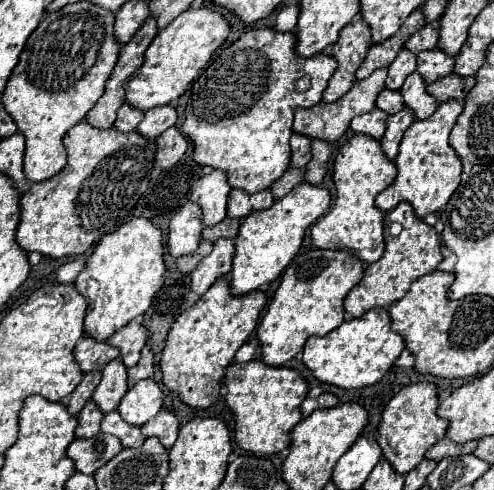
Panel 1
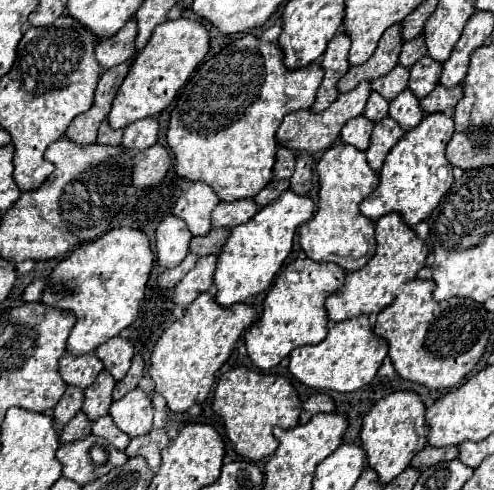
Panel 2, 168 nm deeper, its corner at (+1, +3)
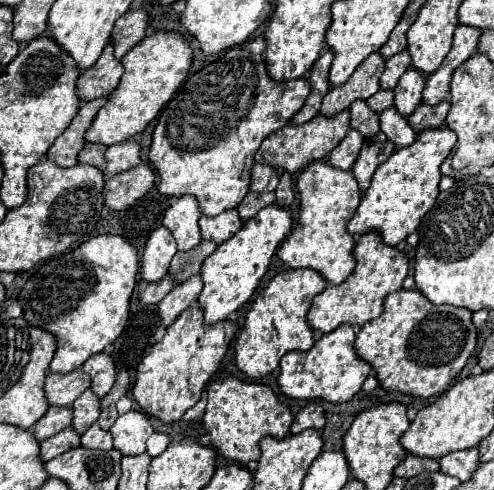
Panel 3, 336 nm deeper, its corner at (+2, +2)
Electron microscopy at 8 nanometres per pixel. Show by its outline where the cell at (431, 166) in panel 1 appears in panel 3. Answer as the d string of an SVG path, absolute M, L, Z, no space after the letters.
M428 128L428 130L422 130L416 138L416 142L412 146L406 146L406 148L398 148L386 162L382 162L378 166L378 170L374 172L372 176L372 184L370 188L362 194L362 202L356 210L356 214L352 216L352 220L348 222L348 230L352 234L364 234L364 232L370 232L372 228L374 230L380 230L382 238L386 240L386 244L398 244L402 242L406 236L410 236L412 232L416 232L416 228L420 226L424 214L434 206L436 202L436 196L438 196L438 184L440 184L440 164L444 162L444 158L450 154L450 150L454 148L456 144L456 134L450 130L450 128Z

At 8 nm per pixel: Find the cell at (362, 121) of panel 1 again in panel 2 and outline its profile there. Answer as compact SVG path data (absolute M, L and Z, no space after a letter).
M363 115L357 119L347 121L347 125L341 129L341 141L347 145L353 145L355 149L365 151L369 147L369 137L373 131L373 121L365 119Z

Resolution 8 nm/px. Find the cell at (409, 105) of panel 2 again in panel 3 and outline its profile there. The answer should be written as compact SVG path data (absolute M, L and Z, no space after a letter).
M394 106L380 112L380 130L396 144L396 148L404 148L416 140L416 134L408 124L408 118L402 116Z

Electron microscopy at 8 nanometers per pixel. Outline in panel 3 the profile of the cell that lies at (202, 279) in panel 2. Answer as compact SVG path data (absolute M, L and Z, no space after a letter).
M200 274L188 278L184 284L178 284L160 304L158 304L158 314L162 318L164 324L172 324L182 310L186 310L198 296L202 290L204 282L200 278Z

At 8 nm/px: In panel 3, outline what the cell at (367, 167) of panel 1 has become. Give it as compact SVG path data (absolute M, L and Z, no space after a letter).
M326 160L312 162L304 168L298 178L300 192L300 218L292 232L278 248L278 258L292 268L312 268L318 270L328 282L344 282L356 268L354 246L356 238L348 232L348 220L354 216L360 204L360 186L352 170L340 170Z

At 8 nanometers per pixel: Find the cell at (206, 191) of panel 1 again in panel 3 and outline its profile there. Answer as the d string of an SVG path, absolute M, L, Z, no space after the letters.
M180 196L164 214L162 224L168 226L168 230L172 230L178 250L190 250L194 248L200 240L200 220L202 212L198 206L198 200L192 196Z

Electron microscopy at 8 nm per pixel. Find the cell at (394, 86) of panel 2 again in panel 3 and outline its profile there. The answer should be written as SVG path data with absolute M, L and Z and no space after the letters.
M378 90L378 94L368 98L368 106L372 106L372 110L376 110L378 114L390 108L392 104L394 104L394 90Z

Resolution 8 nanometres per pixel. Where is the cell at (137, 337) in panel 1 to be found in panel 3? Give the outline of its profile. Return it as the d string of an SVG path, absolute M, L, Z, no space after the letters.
M106 352L94 354L90 356L84 364L82 370L86 370L86 374L92 376L92 390L102 398L106 392L110 392L110 388L116 382L116 366L114 366L114 358Z

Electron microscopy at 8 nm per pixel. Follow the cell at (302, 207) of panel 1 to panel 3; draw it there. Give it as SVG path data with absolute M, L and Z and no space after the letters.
M270 204L262 208L254 218L246 220L242 228L224 244L216 248L214 254L210 254L204 264L202 264L202 280L204 280L204 290L200 292L200 306L204 308L204 322L206 324L216 324L234 310L238 310L242 304L250 300L250 296L256 292L260 278L268 272L270 260L276 254L278 246L284 242L284 238L292 230L292 214L278 206Z

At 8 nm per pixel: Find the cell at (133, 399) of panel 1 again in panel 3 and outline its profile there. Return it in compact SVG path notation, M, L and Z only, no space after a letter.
M130 410L118 416L110 432L114 438L114 448L118 448L124 456L128 456L128 454L146 452L146 440L154 432L154 428L144 412Z

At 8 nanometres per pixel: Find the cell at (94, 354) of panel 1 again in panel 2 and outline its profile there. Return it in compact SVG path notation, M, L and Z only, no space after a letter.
M65 353L59 363L61 379L67 385L73 385L79 389L87 389L95 381L95 377L99 375L101 369L103 369L103 365L93 353L87 353L81 357L73 357L73 355Z

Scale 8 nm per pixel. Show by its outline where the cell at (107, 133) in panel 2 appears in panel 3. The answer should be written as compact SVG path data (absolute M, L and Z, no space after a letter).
M86 144L84 146L84 150L80 152L80 158L78 158L78 162L82 162L82 164L92 164L92 166L96 166L96 168L104 168L104 152L108 150L108 146L104 146L104 144Z

